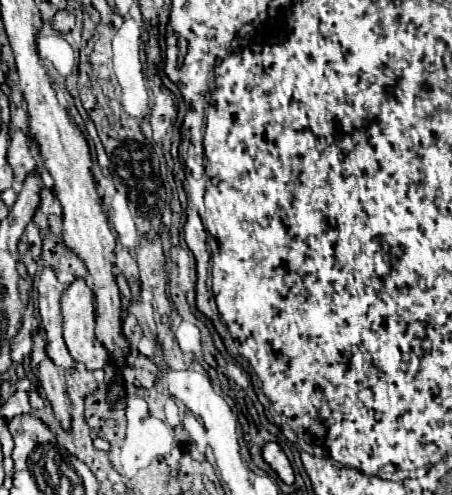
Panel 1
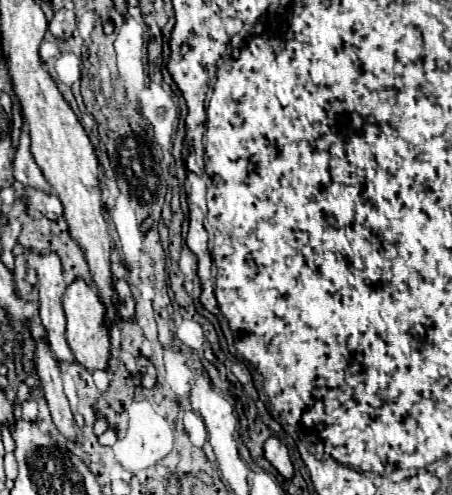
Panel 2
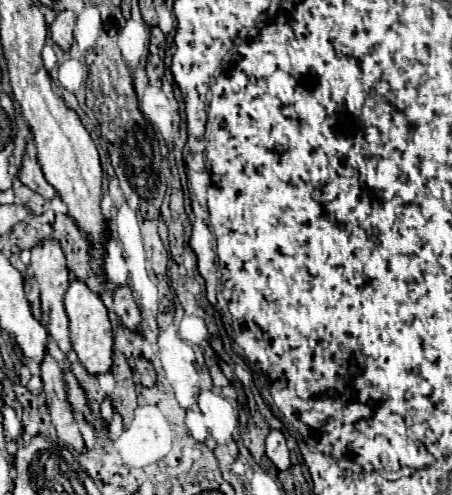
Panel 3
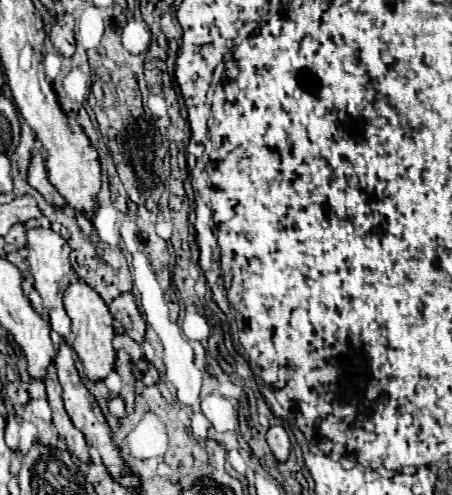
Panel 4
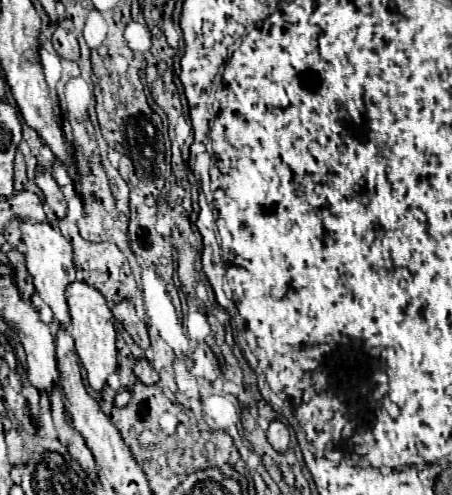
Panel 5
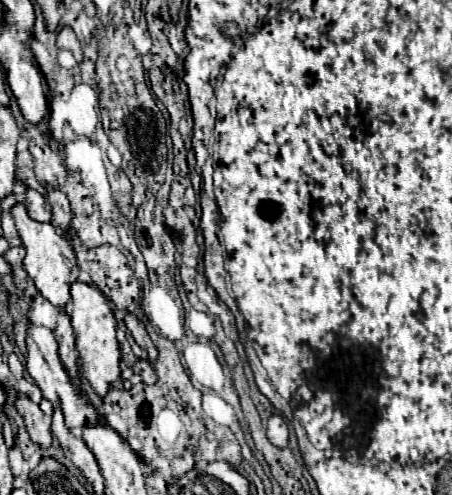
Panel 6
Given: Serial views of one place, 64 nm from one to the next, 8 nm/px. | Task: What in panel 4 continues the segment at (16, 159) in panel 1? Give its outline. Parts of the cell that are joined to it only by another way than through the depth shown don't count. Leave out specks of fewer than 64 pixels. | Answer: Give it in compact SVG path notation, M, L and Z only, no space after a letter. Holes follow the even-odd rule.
M36 154L36 156L32 158L32 162L30 162L28 184L34 186L34 188L36 188L36 190L46 198L48 204L52 204L52 206L56 206L56 208L64 208L66 200L64 200L64 196L62 196L62 194L52 186L52 182L48 180L46 164L44 164L44 160L42 160L38 154Z

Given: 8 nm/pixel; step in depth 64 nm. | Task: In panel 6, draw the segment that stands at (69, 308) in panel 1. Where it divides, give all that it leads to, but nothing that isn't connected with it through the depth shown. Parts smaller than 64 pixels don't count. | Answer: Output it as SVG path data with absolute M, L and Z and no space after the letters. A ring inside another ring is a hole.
M84 282L72 284L70 318L76 332L76 350L80 352L82 374L92 384L94 392L100 398L104 398L110 386L120 378L120 348L116 340L116 318L108 308L104 294L96 286L90 286Z

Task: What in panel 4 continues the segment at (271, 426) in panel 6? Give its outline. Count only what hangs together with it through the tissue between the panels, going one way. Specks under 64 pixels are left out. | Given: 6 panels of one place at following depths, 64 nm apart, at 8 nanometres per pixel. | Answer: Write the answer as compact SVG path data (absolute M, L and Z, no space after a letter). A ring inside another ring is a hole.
M272 426L266 434L266 440L276 460L286 462L288 452L290 452L290 440L288 440L288 432L284 430L284 426Z

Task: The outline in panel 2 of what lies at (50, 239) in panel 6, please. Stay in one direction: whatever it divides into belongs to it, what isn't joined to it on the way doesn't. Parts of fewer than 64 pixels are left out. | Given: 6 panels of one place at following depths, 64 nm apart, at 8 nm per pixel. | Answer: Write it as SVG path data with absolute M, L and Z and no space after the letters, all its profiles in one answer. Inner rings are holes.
M56 252L32 254L30 266L38 274L40 290L40 318L46 328L46 340L58 360L74 362L74 354L66 342L66 318L62 310L62 294L66 282L62 276L62 262Z

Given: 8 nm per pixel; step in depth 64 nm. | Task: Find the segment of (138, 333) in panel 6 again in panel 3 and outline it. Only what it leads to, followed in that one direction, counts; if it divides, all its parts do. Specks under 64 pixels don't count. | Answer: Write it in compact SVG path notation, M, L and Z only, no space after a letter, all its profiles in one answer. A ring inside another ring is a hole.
M128 286L124 288L118 288L114 292L114 302L112 302L112 310L114 310L114 316L116 320L126 326L128 330L132 332L140 332L140 322L142 322L142 316L140 316L140 310L136 306L136 300L134 300L134 294Z

